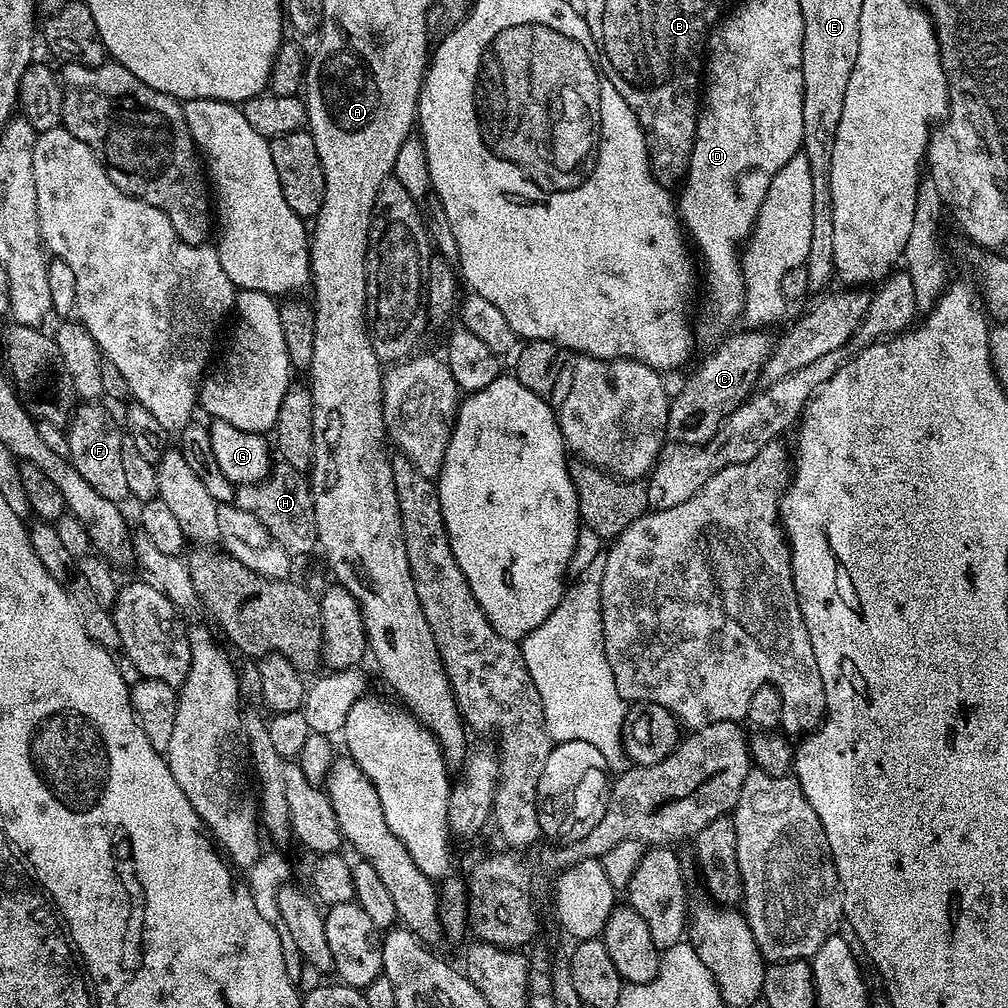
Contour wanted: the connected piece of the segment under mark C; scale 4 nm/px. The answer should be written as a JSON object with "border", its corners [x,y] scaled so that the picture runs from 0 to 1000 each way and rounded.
{"border":[[[737,327],[722,333],[690,366],[687,374],[675,385],[675,390],[666,394],[663,403],[663,431],[662,436],[672,440],[698,440],[708,433],[712,423],[727,407],[737,401],[751,384],[754,368],[762,358],[768,340],[767,334],[762,334],[758,327]]]}

